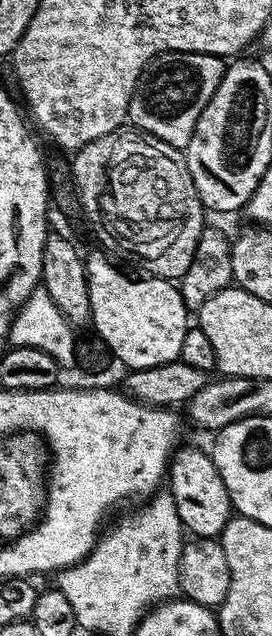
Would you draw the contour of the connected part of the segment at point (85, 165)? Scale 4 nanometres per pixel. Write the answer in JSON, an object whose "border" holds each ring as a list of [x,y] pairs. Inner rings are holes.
{"border":[[[117,130],[98,138],[71,157],[72,177],[76,180],[76,188],[80,192],[83,215],[86,220],[88,216],[97,238],[100,239],[99,247],[105,253],[113,257],[121,256],[122,259],[145,268],[149,277],[179,281],[180,277],[186,274],[186,270],[190,270],[198,238],[206,226],[204,203],[198,198],[194,178],[190,178],[188,162],[181,149],[153,136],[144,139],[136,130],[124,131]]]}

